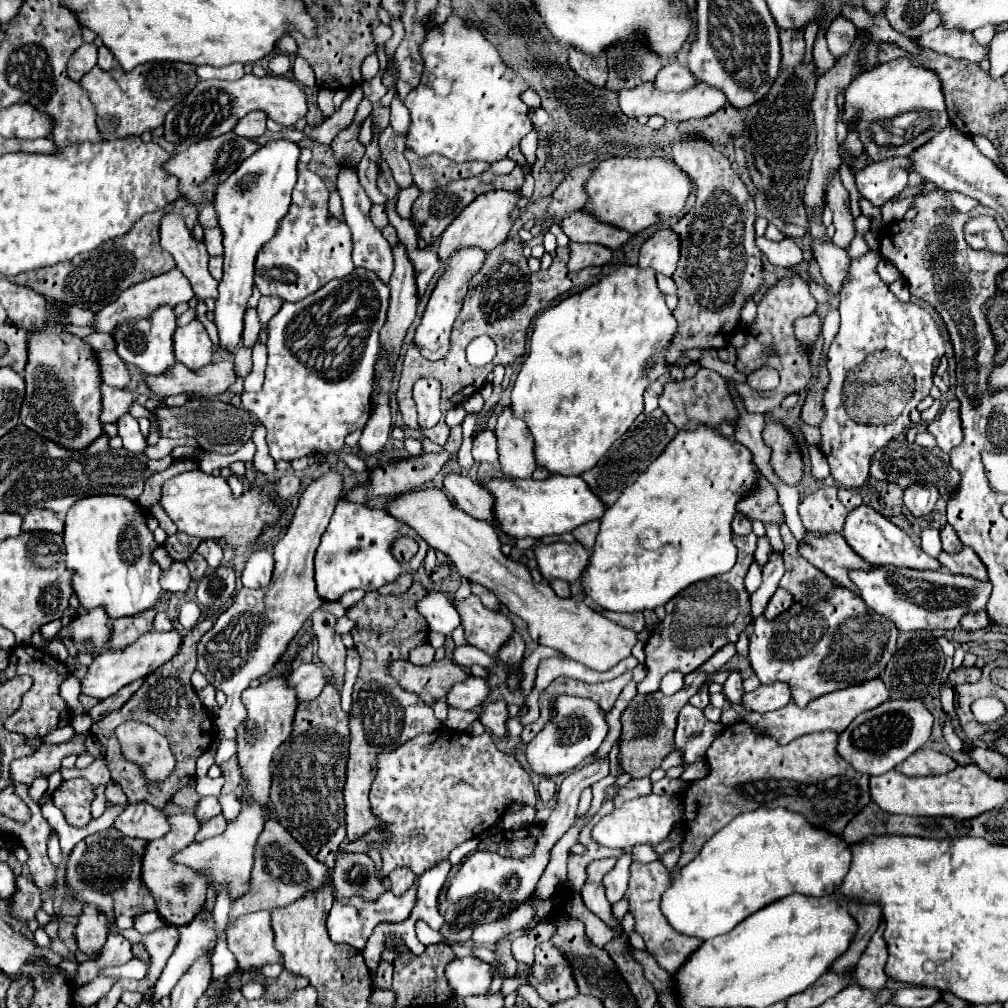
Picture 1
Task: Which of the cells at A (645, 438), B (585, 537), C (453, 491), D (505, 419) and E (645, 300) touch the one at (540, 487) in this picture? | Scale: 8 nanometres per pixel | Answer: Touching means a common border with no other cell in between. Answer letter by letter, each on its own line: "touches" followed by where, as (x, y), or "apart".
A: touches (592, 491)
B: touches (585, 523)
C: touches (494, 509)
D: touches (516, 478)
E: touches (566, 475)

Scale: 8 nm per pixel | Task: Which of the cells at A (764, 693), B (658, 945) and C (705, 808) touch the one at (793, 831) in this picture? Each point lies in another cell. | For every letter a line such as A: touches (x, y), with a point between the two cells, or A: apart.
A: apart
B: touches (667, 918)
C: touches (755, 810)

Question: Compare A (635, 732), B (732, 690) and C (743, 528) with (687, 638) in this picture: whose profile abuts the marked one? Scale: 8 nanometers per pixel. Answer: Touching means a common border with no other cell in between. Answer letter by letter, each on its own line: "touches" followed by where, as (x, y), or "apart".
A: touches (710, 657)
B: apart
C: touches (742, 535)

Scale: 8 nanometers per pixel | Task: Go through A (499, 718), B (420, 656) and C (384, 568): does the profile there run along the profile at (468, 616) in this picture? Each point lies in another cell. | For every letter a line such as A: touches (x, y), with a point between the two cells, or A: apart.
A: apart
B: apart
C: apart

